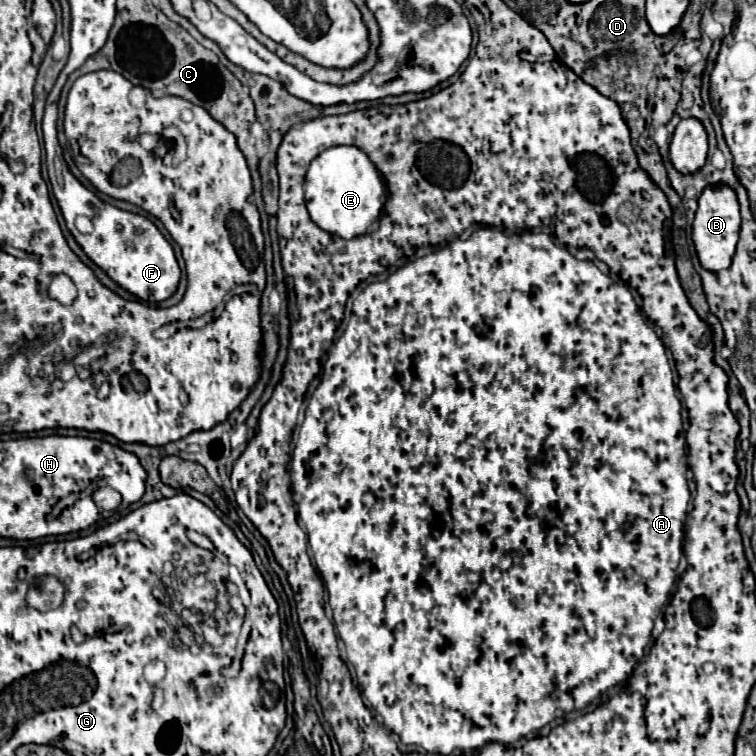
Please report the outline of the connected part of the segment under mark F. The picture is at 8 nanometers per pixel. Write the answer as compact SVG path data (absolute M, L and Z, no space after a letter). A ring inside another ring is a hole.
M67 170L67 172L68 177L64 177L64 185L53 185L53 189L61 189L61 191L55 191L55 199L65 217L67 229L73 233L75 241L81 245L87 257L95 265L99 265L117 285L121 285L123 289L127 289L129 293L133 293L143 301L159 303L171 297L179 285L181 269L173 255L173 247L161 235L161 231L149 219L137 213L121 211L109 203L103 203L93 191L83 187L70 171ZM77 215L85 215L91 219L95 227L91 235L81 235L75 229L73 223Z

